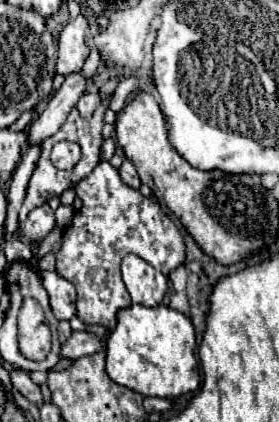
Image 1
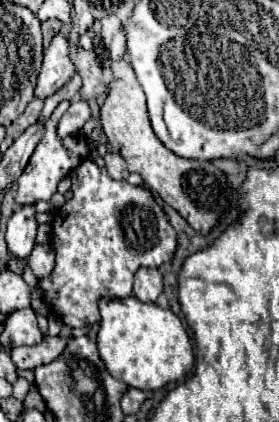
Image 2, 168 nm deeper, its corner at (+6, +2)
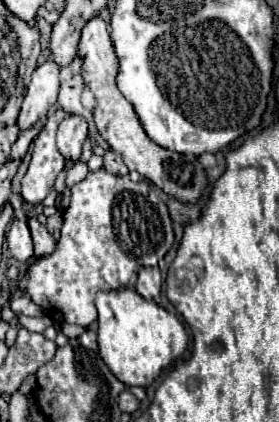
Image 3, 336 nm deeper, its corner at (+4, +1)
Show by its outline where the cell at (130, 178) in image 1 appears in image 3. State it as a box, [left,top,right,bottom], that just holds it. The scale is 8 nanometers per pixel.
[104,151,128,175]

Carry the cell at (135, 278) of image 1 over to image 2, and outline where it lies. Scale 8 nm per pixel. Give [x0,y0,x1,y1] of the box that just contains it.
[134,268,162,302]

